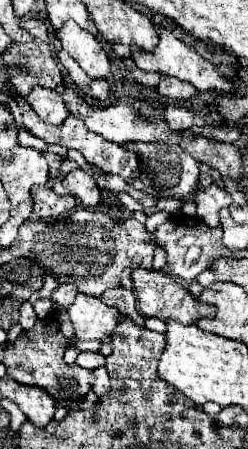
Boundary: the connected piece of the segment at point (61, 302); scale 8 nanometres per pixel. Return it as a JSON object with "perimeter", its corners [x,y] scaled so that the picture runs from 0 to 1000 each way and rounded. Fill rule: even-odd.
{"perimeter":[[[242,633],[226,646],[218,646],[218,659],[210,668],[226,673],[226,690],[274,690],[274,682],[298,673],[315,655],[315,641],[298,633]]]}

